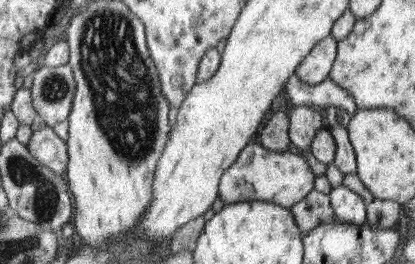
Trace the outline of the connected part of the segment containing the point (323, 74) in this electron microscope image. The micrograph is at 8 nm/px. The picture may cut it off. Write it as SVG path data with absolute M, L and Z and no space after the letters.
M330 34L306 55L302 64L296 68L296 75L308 84L320 84L329 78L336 55L337 40Z

